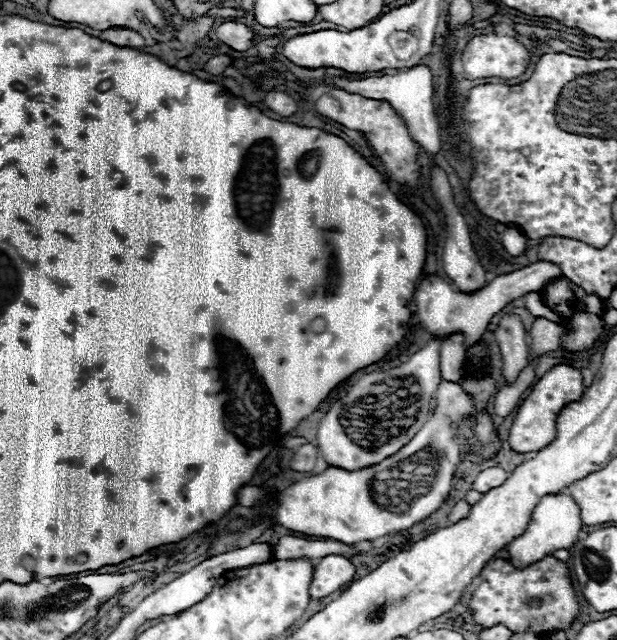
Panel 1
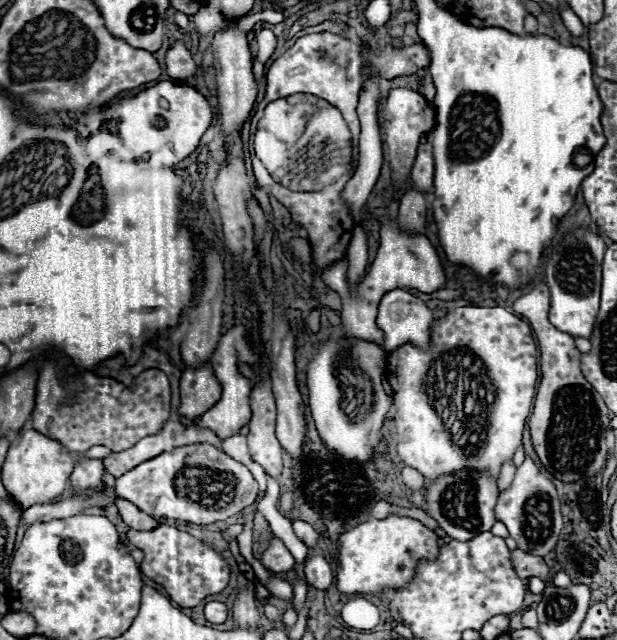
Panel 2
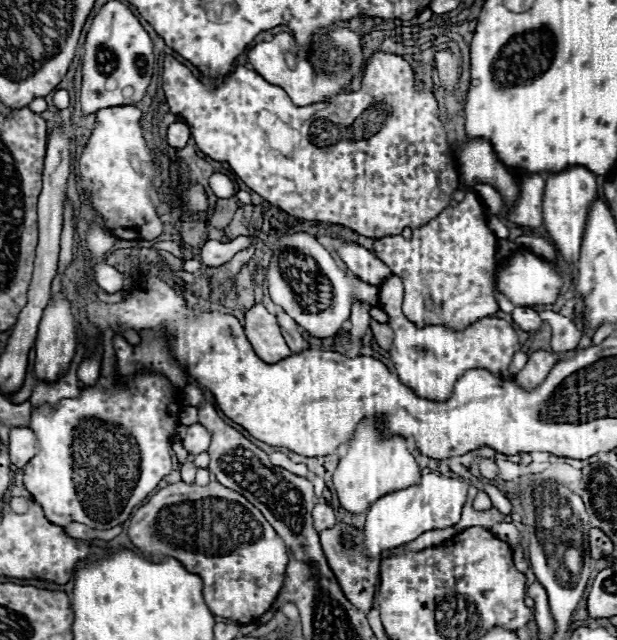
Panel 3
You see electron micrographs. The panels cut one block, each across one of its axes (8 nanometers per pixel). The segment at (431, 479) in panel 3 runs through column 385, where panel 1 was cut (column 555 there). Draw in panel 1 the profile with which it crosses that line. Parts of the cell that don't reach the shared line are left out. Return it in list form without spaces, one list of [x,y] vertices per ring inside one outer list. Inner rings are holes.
[[[556,494],[556,496],[546,496],[542,498],[542,502],[536,506],[530,526],[526,530],[526,534],[522,534],[522,538],[516,538],[514,542],[508,544],[508,554],[510,554],[510,562],[516,568],[526,568],[546,556],[550,556],[556,550],[562,548],[570,548],[578,536],[580,536],[580,528],[582,528],[582,520],[580,520],[580,510],[576,506],[576,502],[570,496],[564,494]]]

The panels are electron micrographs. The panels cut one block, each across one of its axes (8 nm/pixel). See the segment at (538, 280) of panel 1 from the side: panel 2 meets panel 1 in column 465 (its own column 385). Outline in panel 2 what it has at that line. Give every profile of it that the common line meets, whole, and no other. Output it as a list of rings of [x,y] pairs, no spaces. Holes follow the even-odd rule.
[[[390,290],[382,296],[380,300],[380,306],[378,306],[378,318],[376,318],[376,324],[384,330],[384,336],[386,336],[386,342],[384,342],[384,348],[390,352],[390,350],[396,350],[398,346],[410,342],[422,350],[428,350],[430,348],[430,330],[434,326],[434,312],[426,306],[426,302],[414,298],[410,292],[404,292],[404,290]]]

